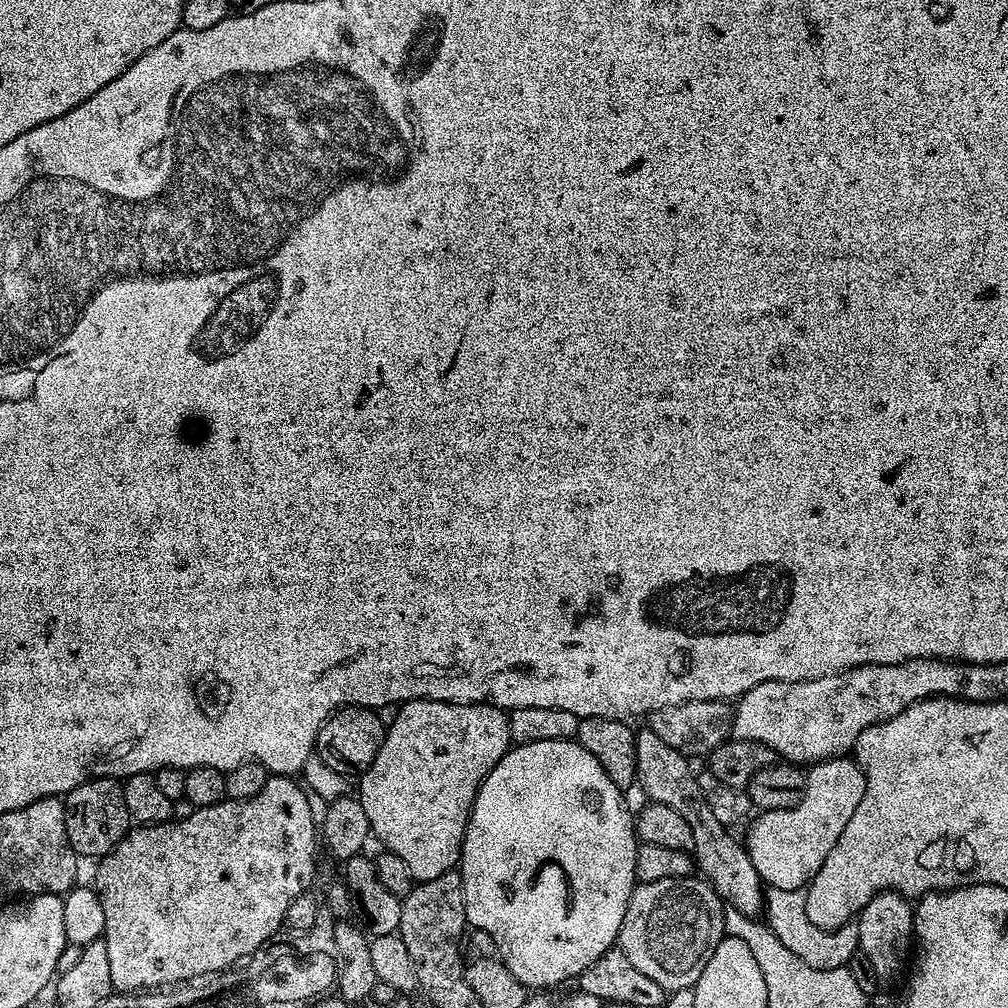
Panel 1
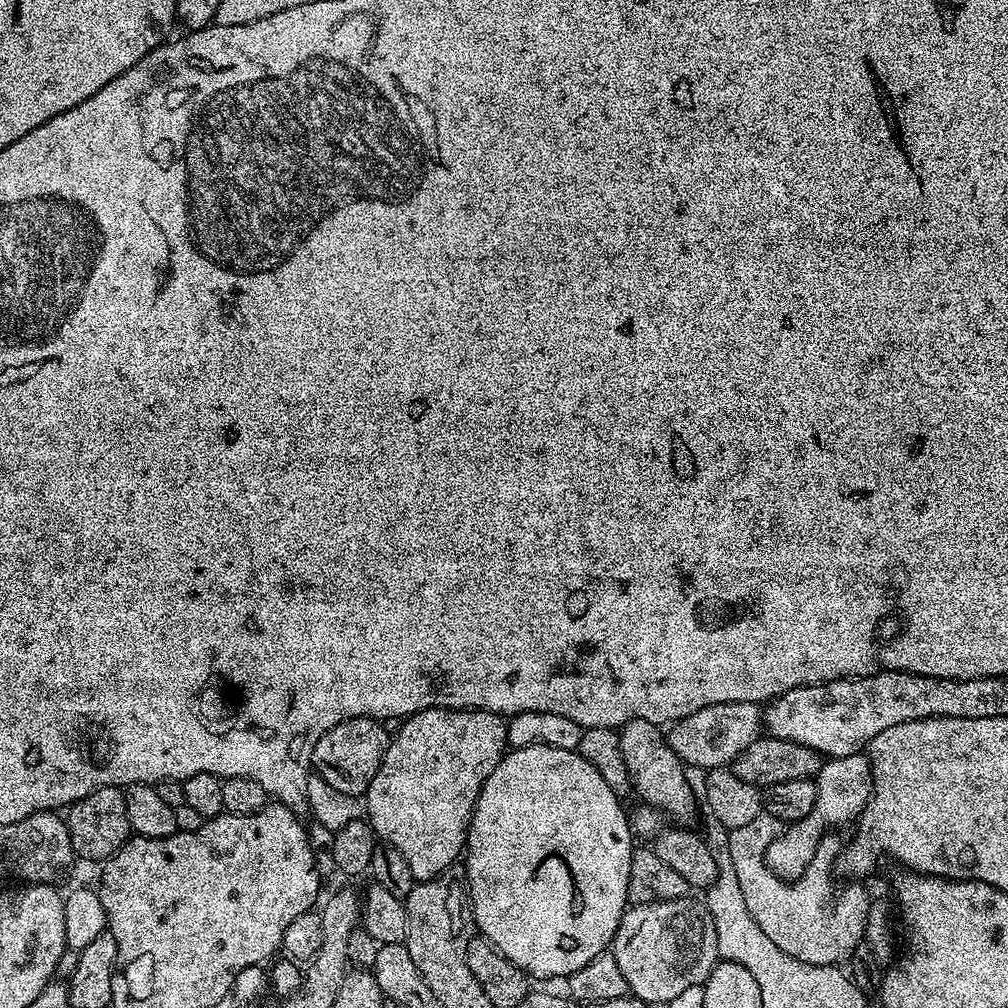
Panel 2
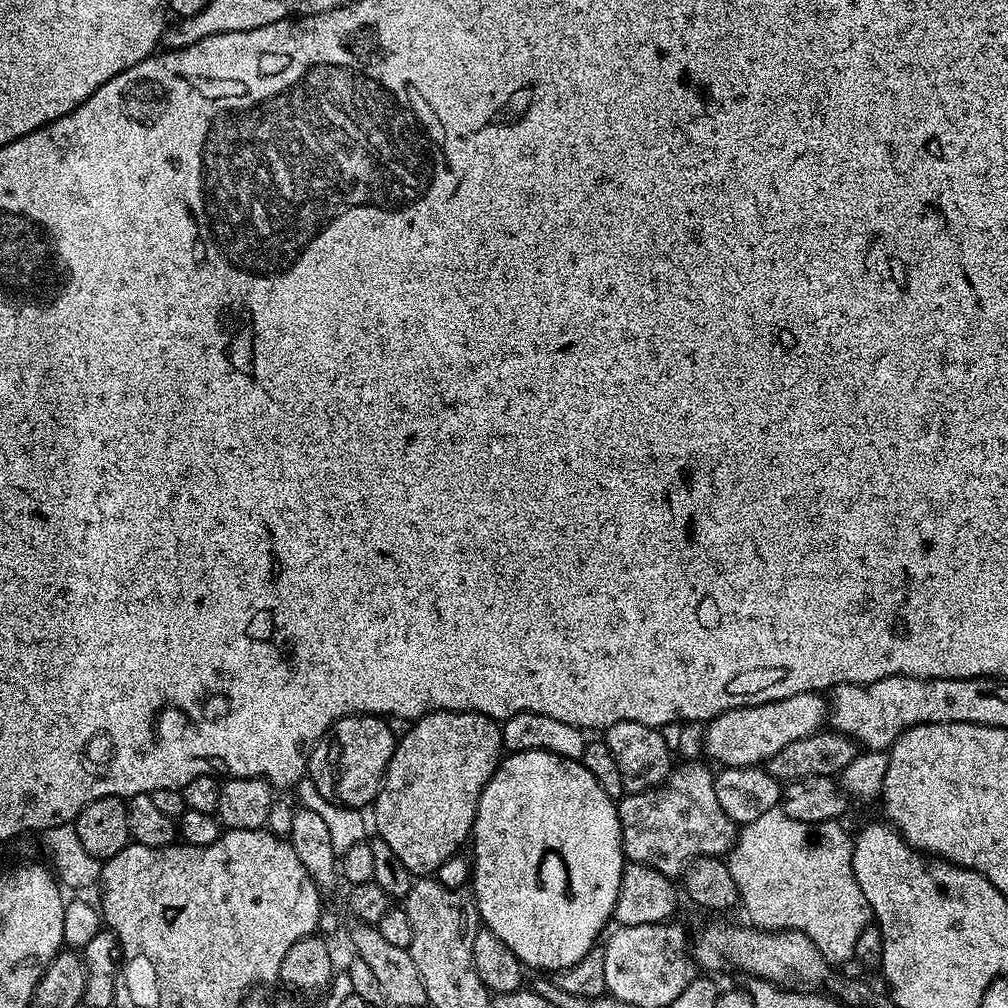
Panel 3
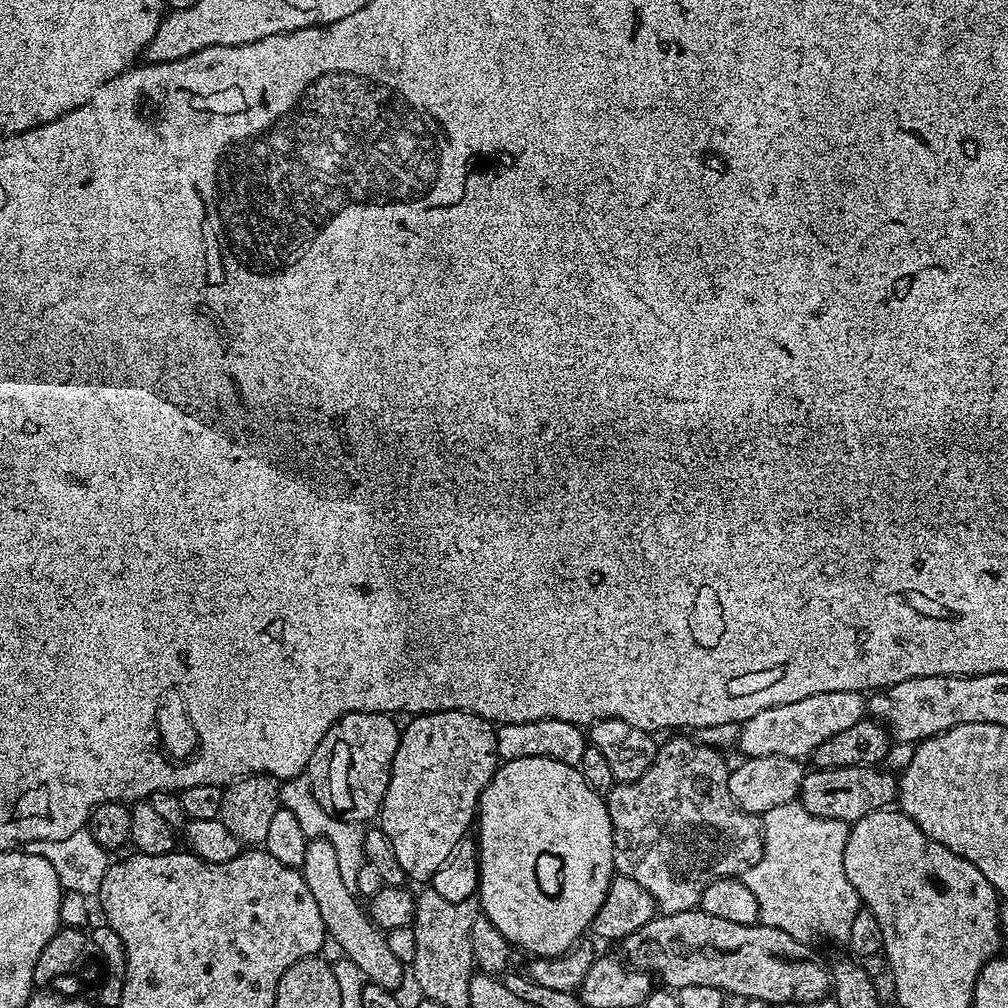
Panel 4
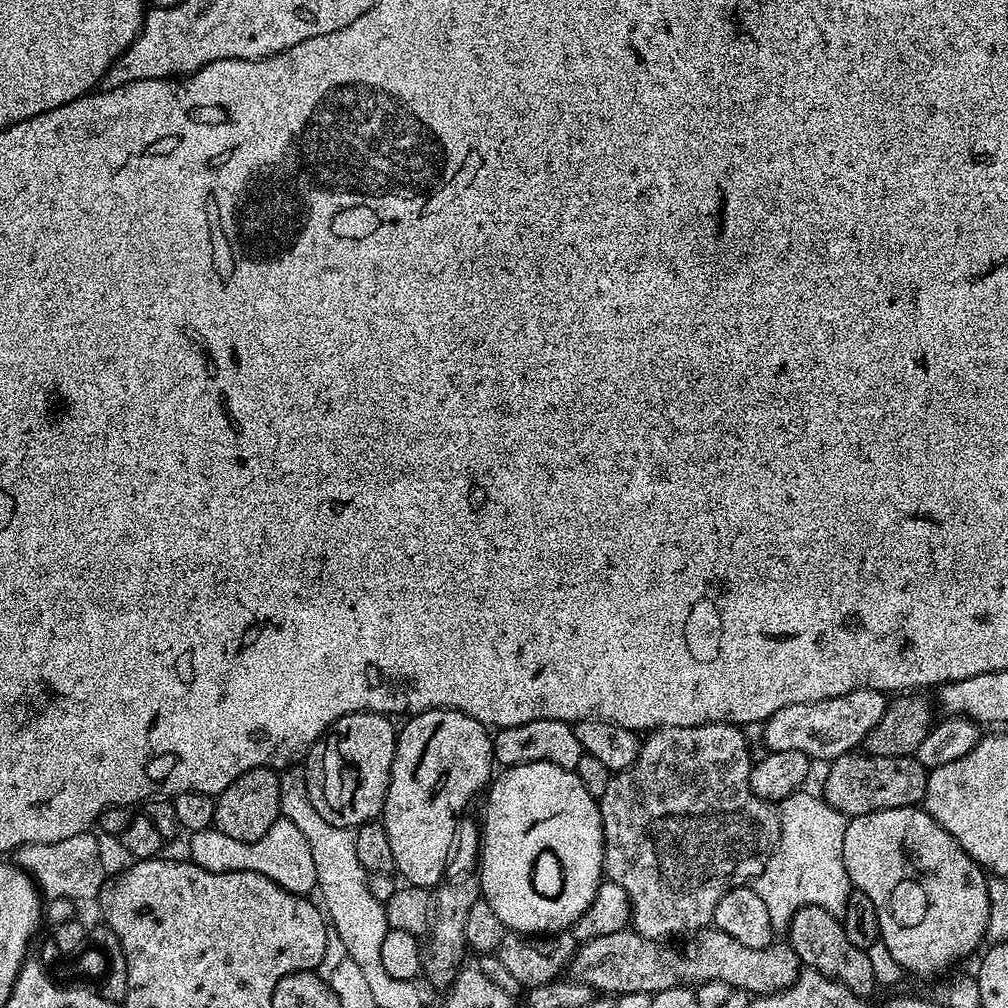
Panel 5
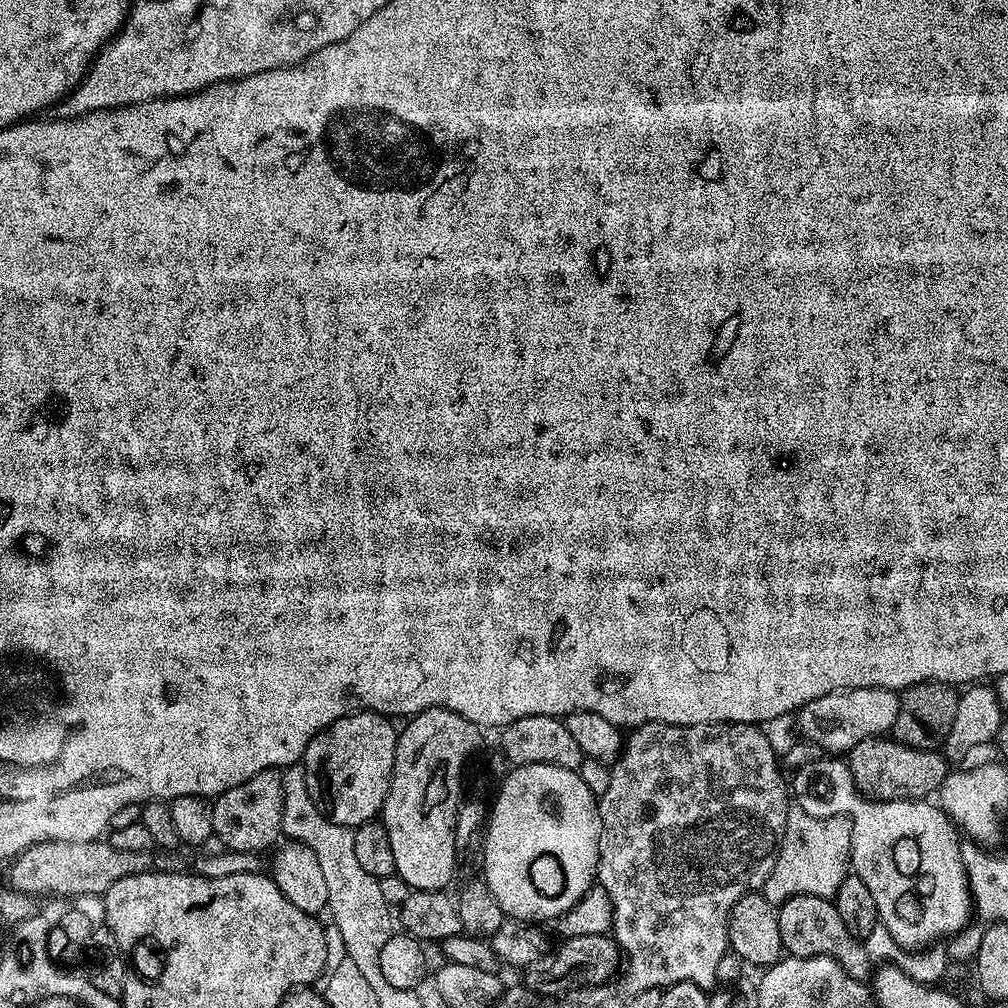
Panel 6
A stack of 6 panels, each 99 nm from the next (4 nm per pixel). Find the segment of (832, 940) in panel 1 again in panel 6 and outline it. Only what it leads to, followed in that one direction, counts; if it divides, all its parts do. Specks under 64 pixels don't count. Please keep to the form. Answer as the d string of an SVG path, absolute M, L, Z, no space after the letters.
M792 806L788 809L784 838L780 841L780 853L774 862L770 878L766 878L762 894L771 904L777 906L786 903L791 896L814 894L815 896L835 897L838 886L842 886L845 876L849 875L849 860L852 855L852 822L847 815L811 816L808 812Z

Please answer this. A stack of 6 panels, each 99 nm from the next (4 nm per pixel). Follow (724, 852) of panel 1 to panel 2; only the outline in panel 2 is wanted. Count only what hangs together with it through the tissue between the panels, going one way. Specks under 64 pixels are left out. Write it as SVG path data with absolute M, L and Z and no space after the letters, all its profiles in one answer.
M631 720L619 729L620 745L622 746L622 758L626 761L626 774L630 776L633 793L641 796L643 803L649 808L659 810L661 813L669 812L672 816L688 816L692 812L692 784L688 781L689 773L686 765L674 754L672 747L668 745L665 733L661 725L645 720Z

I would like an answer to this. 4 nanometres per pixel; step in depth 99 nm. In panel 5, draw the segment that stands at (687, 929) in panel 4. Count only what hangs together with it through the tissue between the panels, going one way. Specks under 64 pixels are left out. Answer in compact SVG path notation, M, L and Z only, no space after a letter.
M712 926L689 939L685 948L667 948L667 943L649 940L635 930L606 934L602 938L583 941L572 957L570 976L575 981L588 984L602 994L647 992L681 986L699 986L711 980L728 983L733 990L747 992L753 997L769 996L790 987L801 974L798 954L787 942L773 942L764 948L744 946L730 934Z

